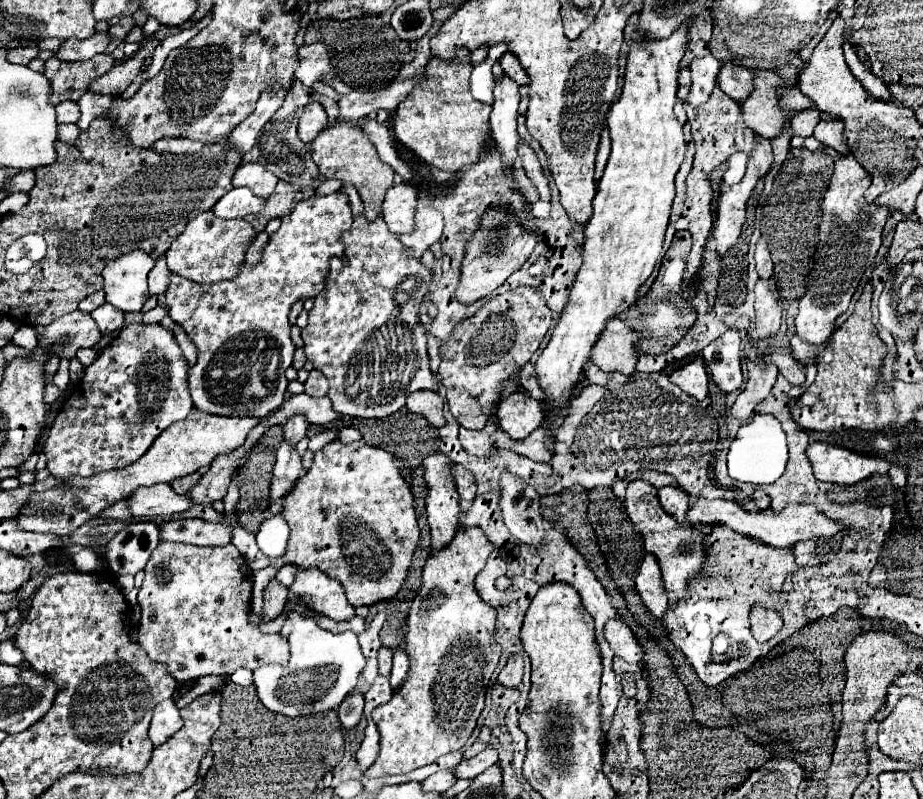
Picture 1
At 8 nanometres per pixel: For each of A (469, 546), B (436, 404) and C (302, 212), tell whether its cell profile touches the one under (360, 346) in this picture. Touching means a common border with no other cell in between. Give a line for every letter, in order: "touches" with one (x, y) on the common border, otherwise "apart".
A: apart
B: touches (415, 390)
C: touches (335, 255)

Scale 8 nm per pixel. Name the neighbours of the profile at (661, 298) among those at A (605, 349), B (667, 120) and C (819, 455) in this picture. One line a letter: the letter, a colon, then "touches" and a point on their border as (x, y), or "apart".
A: touches (633, 331)
B: touches (629, 307)
C: apart

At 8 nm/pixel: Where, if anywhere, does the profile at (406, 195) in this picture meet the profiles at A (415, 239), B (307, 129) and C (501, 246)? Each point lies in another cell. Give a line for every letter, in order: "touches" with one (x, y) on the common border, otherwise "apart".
A: touches (413, 220)
B: apart
C: apart

